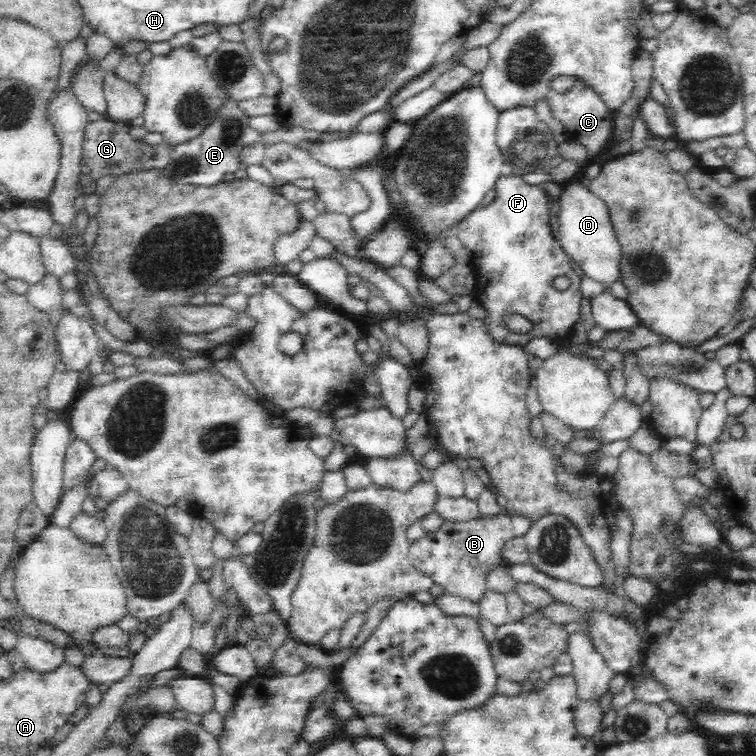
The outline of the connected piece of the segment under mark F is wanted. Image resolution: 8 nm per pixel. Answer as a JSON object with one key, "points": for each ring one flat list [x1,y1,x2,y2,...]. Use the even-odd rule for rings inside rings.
{"points":[[502,175,495,182,495,191,495,199,486,206,484,212,472,211,456,227,456,235,464,248,472,254,472,264,478,274,476,301,488,312,483,325,487,334,495,342,522,346,532,338,546,336,556,340,558,337,568,336,574,331,573,327,580,317,580,300,583,297,580,291,581,277,570,265,571,256,564,250,558,237,552,235,550,231,552,218,548,213,548,203,551,197,542,187,528,184,522,177,514,175],[557,276,570,278,571,284,566,290,558,290,552,285],[510,314,526,315,532,322,532,330,526,334,516,334,508,330,504,325,504,318]]}

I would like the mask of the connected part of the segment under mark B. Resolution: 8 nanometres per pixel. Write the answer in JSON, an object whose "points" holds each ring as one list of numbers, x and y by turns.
{"points":[[499,515,472,518,466,522,450,522,444,520,436,532,425,533,409,546,409,557,412,566,426,576,430,576,434,584,445,588,445,594,462,596,464,600,475,606,486,594,485,576,500,565,507,565,501,556,504,543,526,534,533,525,533,520,525,515]]}

